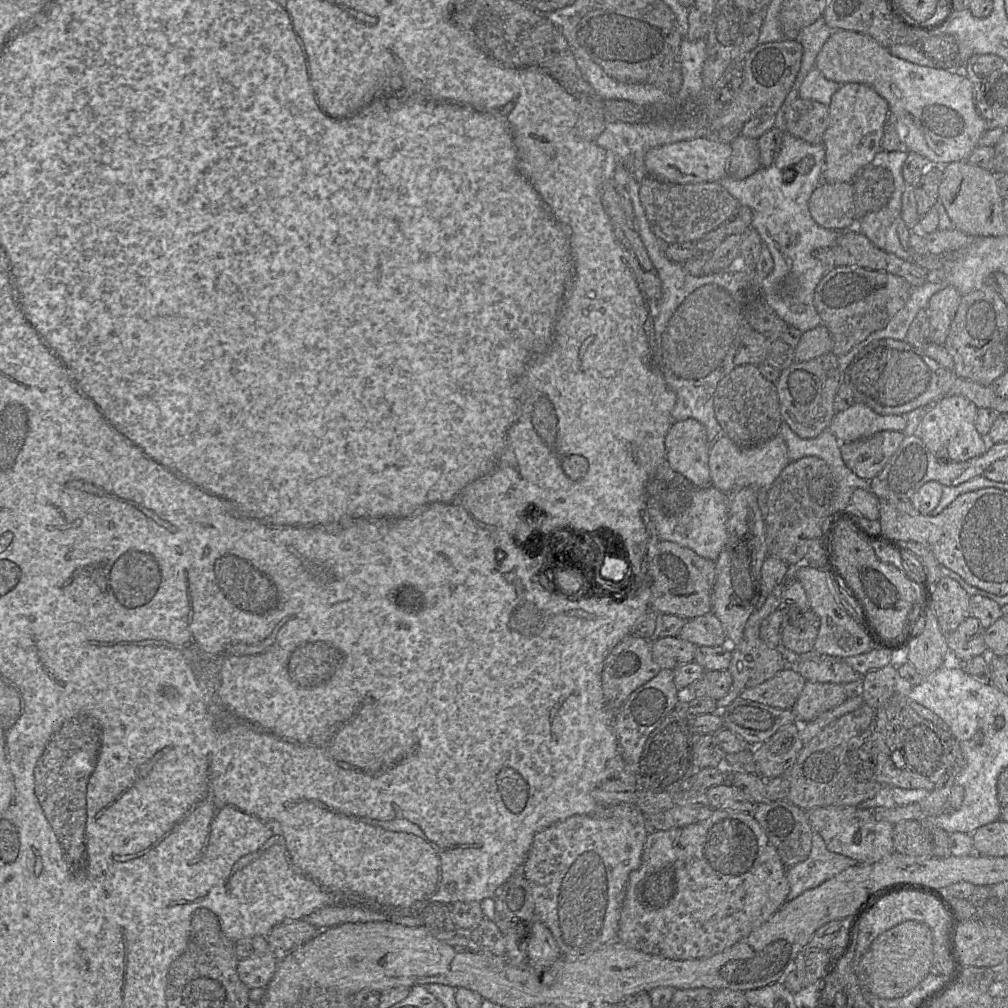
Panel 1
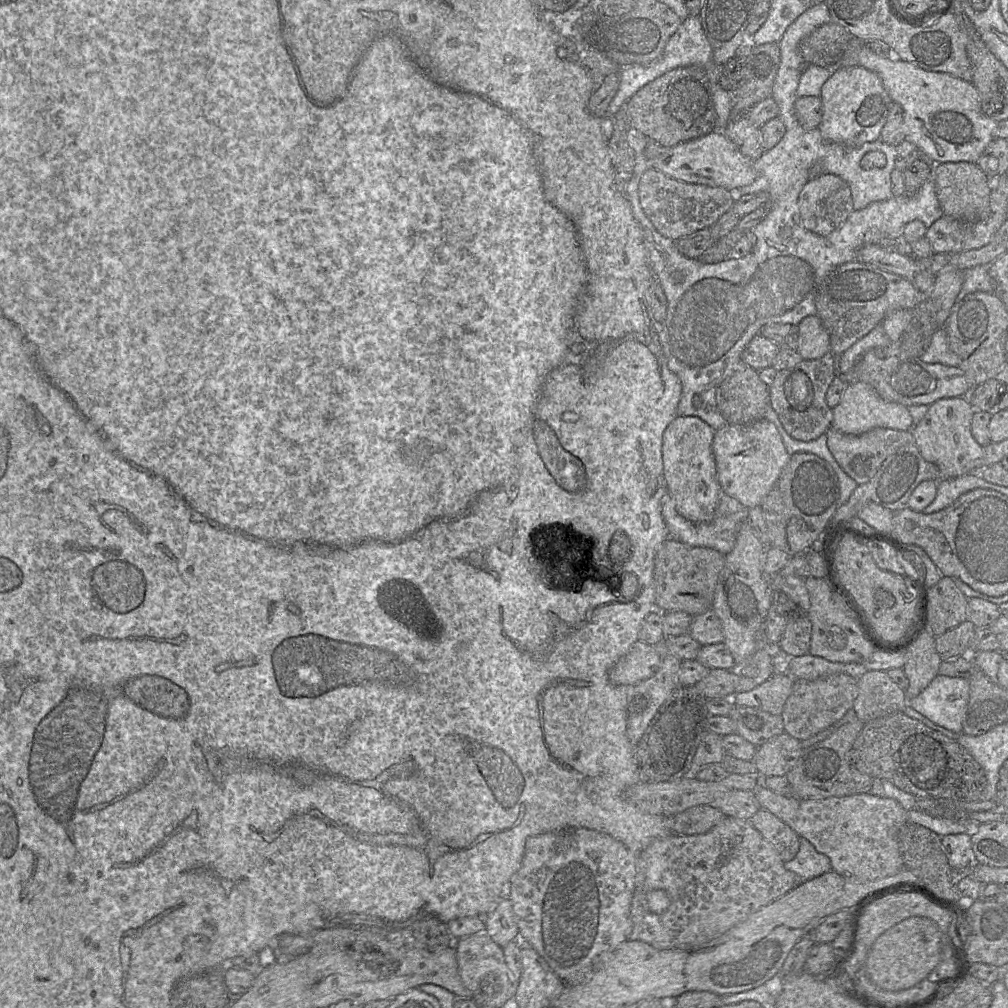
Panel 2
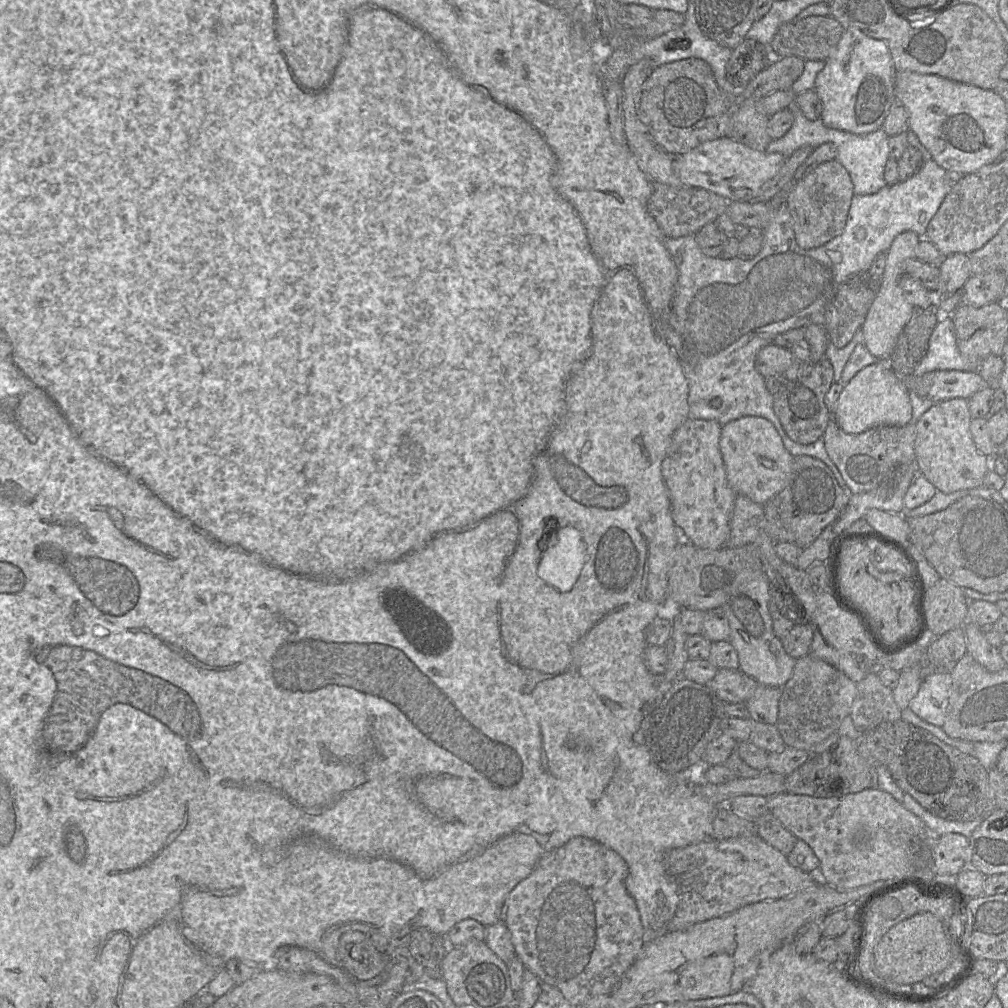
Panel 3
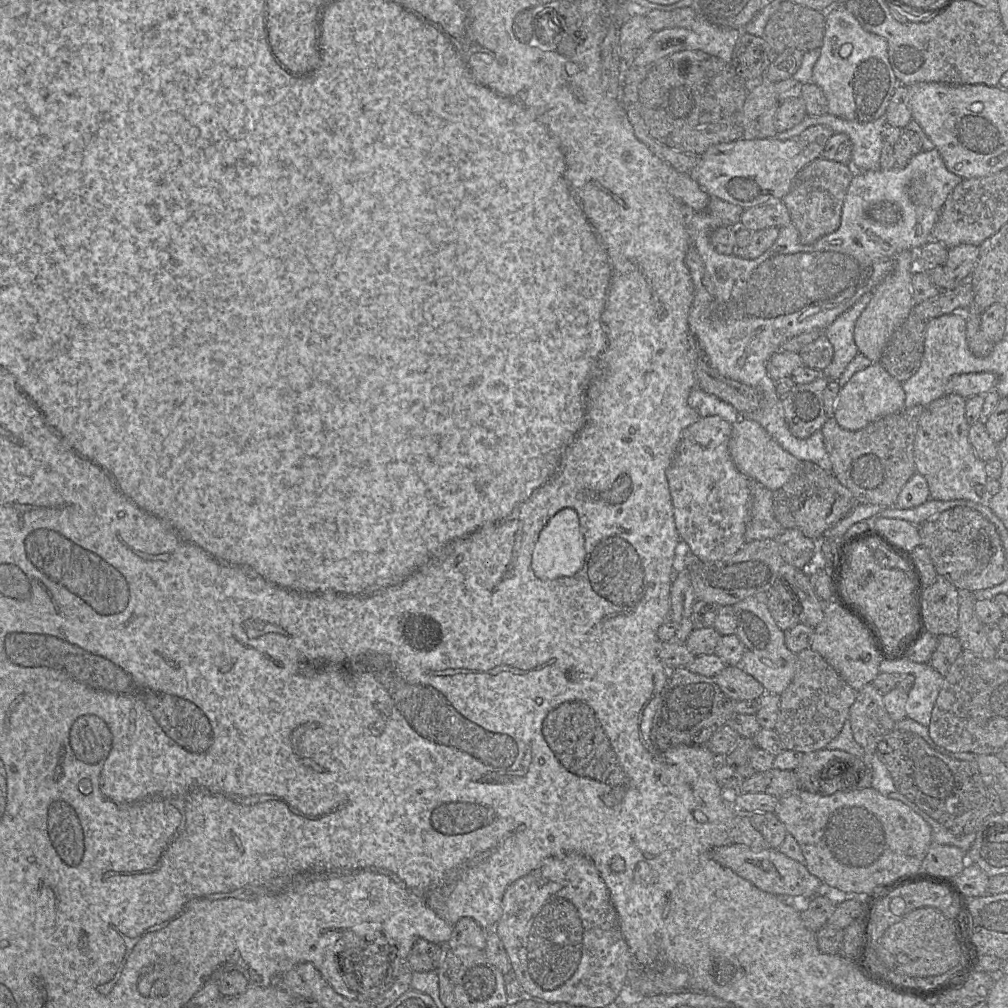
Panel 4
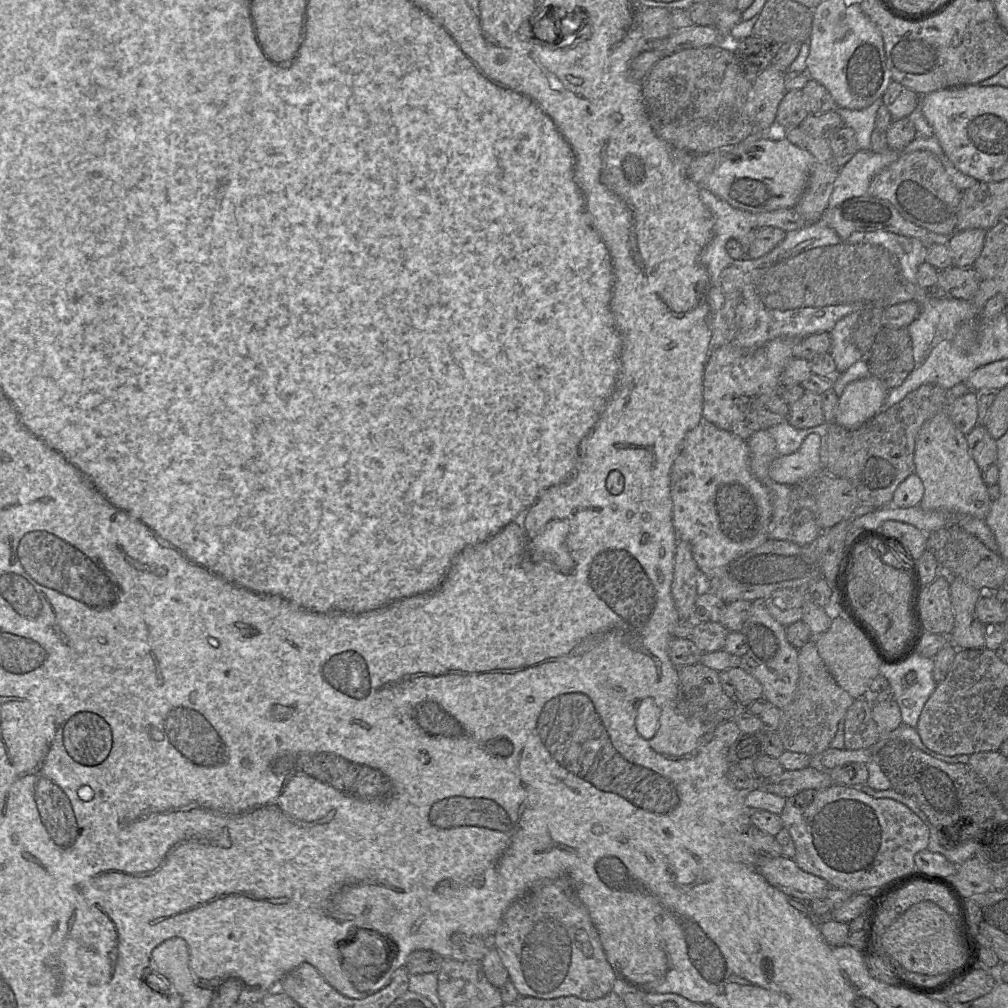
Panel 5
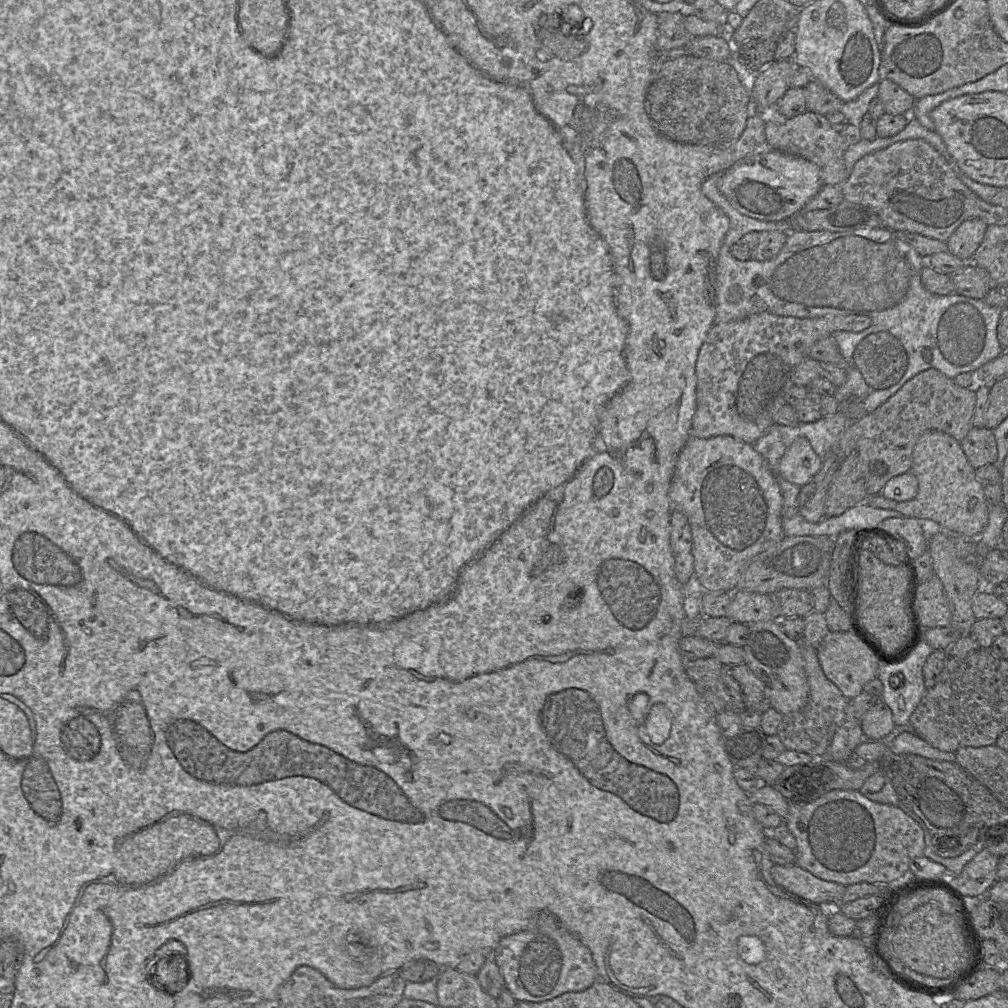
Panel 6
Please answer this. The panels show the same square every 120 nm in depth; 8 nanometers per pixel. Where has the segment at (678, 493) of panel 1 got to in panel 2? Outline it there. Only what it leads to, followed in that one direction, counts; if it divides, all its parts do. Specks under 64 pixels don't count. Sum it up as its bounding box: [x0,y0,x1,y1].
[661,492,749,555]

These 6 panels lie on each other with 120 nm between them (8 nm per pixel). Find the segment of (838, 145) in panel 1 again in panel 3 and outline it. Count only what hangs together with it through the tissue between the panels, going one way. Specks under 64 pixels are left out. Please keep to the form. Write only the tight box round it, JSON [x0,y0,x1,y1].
[815,28,895,135]

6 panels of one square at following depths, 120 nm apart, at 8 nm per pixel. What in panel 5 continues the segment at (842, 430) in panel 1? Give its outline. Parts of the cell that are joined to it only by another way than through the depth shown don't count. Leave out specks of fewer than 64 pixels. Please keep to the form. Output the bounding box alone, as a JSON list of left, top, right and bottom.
[835,376,889,429]

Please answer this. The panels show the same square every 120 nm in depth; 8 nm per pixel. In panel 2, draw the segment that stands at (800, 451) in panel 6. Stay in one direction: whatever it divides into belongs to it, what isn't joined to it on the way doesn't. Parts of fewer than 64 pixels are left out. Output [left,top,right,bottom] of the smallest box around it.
[712,418,790,508]

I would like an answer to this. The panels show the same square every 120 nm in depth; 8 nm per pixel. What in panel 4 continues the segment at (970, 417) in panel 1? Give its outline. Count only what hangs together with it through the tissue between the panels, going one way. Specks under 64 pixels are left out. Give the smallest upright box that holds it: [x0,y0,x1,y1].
[914,393,991,505]

